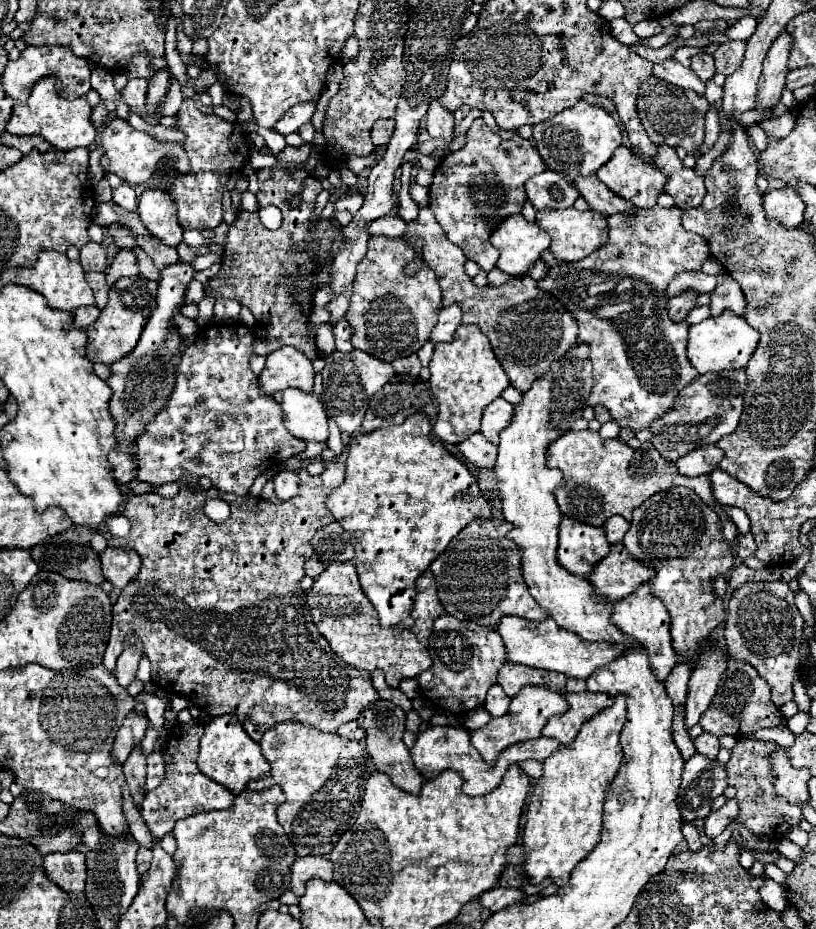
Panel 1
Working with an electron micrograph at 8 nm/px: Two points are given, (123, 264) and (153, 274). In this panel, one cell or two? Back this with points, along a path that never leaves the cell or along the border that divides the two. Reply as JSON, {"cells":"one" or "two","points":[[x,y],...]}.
{"cells":"two","points":[[132,249],[132,251],[135,253],[138,262],[139,275]]}

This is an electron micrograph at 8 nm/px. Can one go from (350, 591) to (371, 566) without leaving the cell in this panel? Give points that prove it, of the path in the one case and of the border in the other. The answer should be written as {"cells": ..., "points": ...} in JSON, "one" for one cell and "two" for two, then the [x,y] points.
{"cells":"two","points":[[354,561],[361,588],[369,602],[375,607],[379,624],[384,627],[392,627]]}

